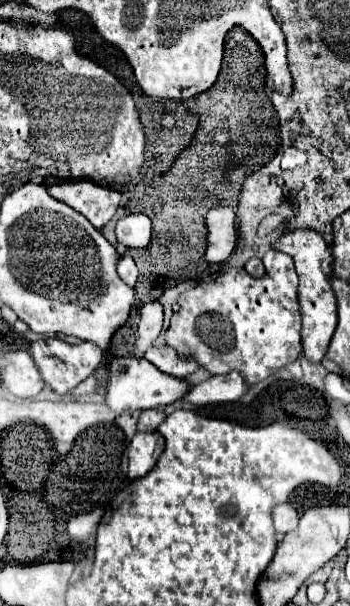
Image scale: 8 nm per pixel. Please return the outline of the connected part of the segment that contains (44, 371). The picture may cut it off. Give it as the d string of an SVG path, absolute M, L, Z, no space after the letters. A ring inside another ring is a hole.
M57 337L37 339L35 343L31 343L31 351L33 351L33 361L35 361L43 381L57 395L71 393L81 381L85 381L89 375L93 375L97 371L97 367L103 363L103 351L97 345L89 343L89 341L69 345L69 343L61 341L61 339L57 339Z

